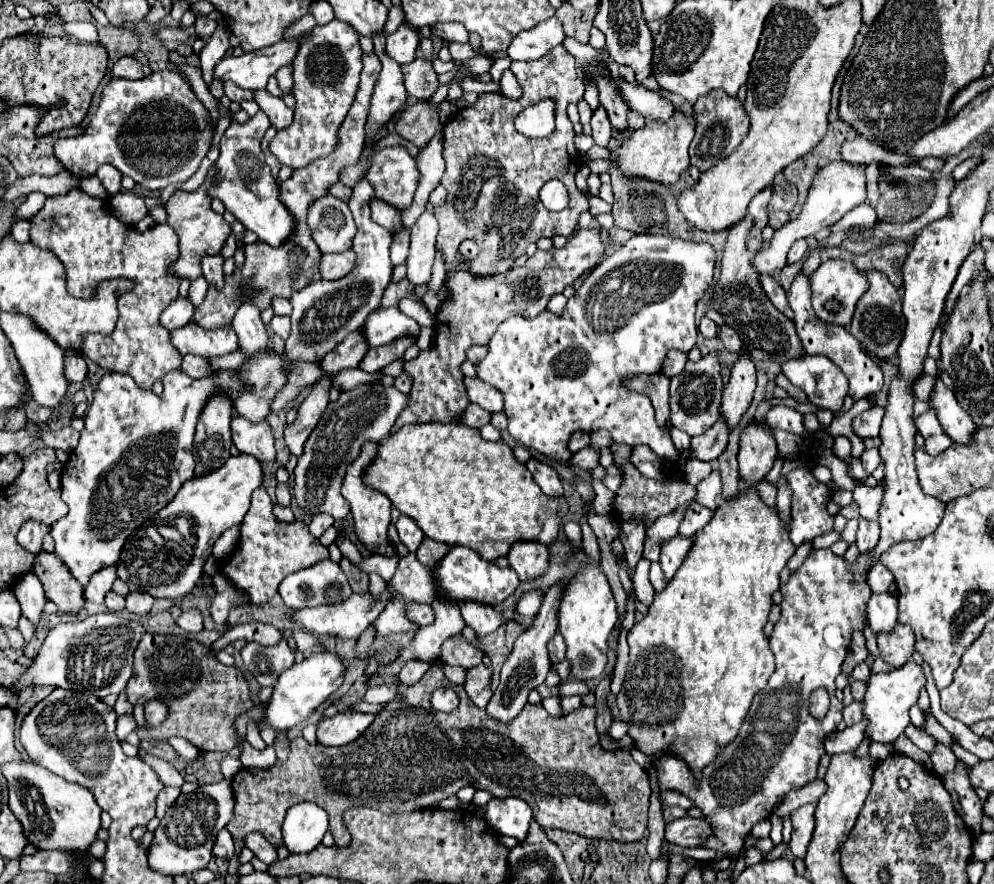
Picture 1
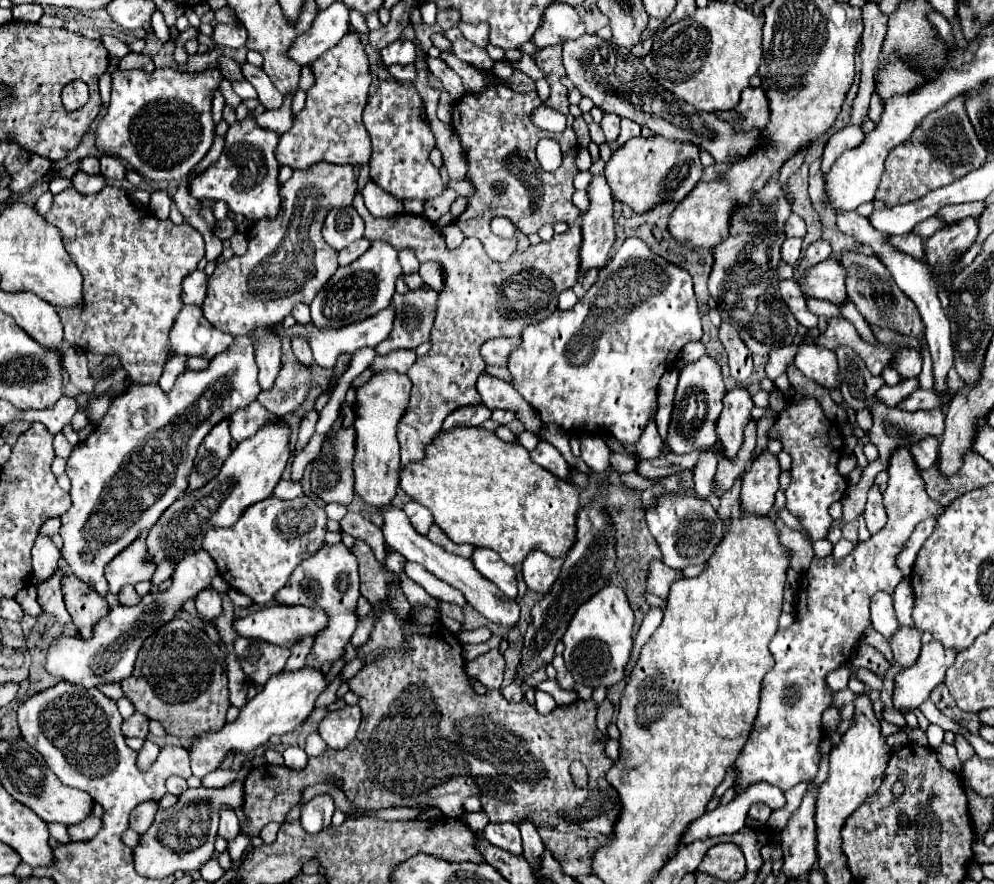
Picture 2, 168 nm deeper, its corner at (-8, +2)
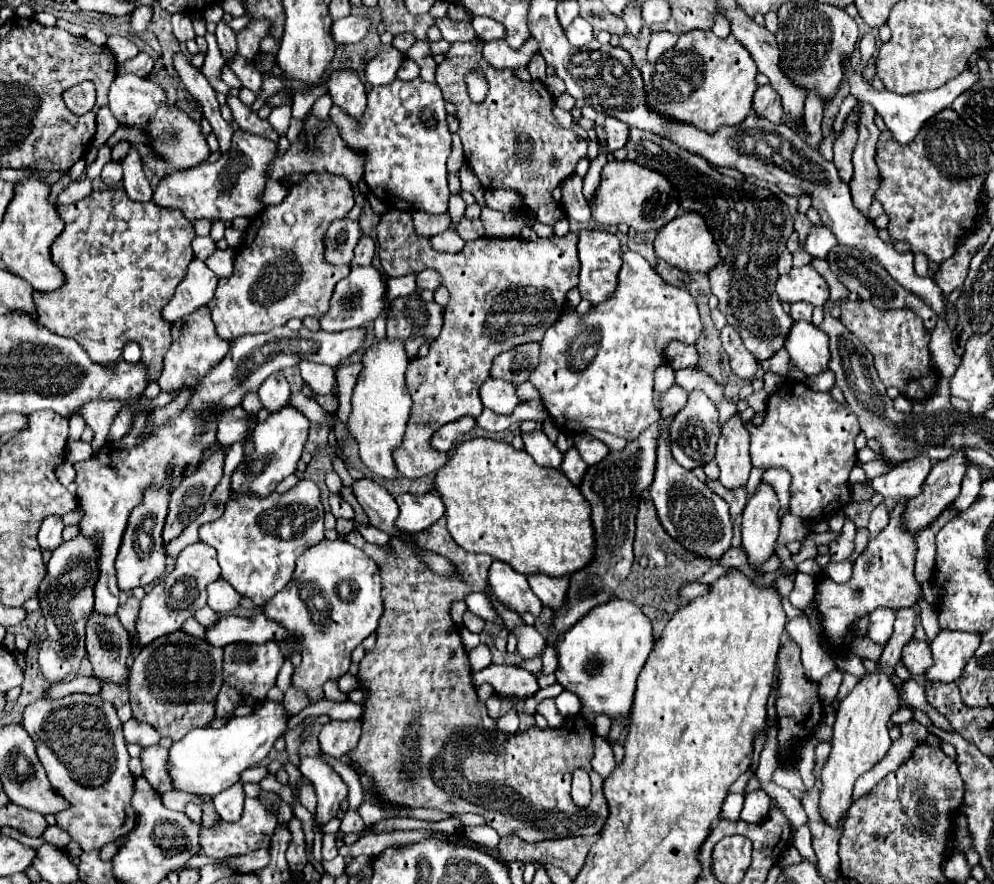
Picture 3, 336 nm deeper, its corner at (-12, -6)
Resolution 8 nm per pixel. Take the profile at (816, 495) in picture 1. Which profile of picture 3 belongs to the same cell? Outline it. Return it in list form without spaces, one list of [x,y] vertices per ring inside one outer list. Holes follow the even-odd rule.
[[[786,380],[770,394],[760,426],[744,422],[750,430],[752,466],[782,466],[792,476],[790,512],[804,520],[818,520],[850,502],[848,474],[856,464],[854,438],[860,434],[856,414],[836,402],[830,392],[814,392],[804,382]]]

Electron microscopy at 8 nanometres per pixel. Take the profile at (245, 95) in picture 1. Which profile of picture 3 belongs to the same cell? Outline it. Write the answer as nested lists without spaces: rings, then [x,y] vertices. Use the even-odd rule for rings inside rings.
[[[220,20],[216,26],[216,38],[218,38],[218,46],[222,50],[222,56],[226,60],[230,60],[236,54],[236,32],[224,20]]]

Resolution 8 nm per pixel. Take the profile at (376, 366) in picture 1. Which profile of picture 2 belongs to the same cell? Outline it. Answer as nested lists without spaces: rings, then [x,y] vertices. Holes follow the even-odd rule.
[[[414,290],[404,296],[394,294],[392,306],[396,310],[392,334],[376,346],[378,356],[386,356],[394,350],[414,350],[422,342],[430,340],[430,332],[436,320],[436,298],[434,290]]]

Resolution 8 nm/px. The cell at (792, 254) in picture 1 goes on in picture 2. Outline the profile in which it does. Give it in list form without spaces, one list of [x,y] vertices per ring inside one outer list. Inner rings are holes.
[[[788,238],[782,244],[782,260],[788,264],[796,264],[802,256],[802,238]]]

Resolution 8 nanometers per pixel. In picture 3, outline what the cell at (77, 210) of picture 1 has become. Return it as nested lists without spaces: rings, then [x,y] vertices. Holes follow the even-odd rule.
[[[108,188],[108,190],[102,190],[102,192],[90,192],[86,198],[74,202],[74,204],[68,204],[68,206],[58,206],[58,214],[60,218],[64,220],[64,230],[60,234],[60,238],[56,238],[54,246],[52,246],[52,260],[56,262],[56,266],[60,266],[62,274],[66,276],[66,282],[64,286],[60,286],[60,290],[52,290],[48,294],[40,294],[34,290],[34,302],[36,302],[36,318],[38,318],[38,324],[40,326],[46,326],[48,330],[60,334],[60,336],[68,336],[68,338],[74,338],[86,352],[88,356],[94,360],[94,362],[100,362],[100,364],[112,364],[116,362],[120,356],[122,356],[122,348],[126,342],[134,340],[140,344],[142,348],[142,358],[144,362],[148,364],[148,370],[150,370],[150,380],[156,380],[160,376],[160,370],[162,370],[162,360],[164,360],[164,354],[168,352],[168,346],[172,342],[170,338],[170,324],[162,318],[162,306],[172,298],[176,286],[182,282],[184,274],[186,274],[186,268],[188,264],[194,260],[194,252],[192,252],[192,238],[196,236],[194,234],[194,226],[192,222],[188,222],[184,218],[184,214],[180,214],[180,210],[164,210],[162,206],[154,206],[154,202],[134,202],[128,198],[128,194],[124,192],[124,188]]]

